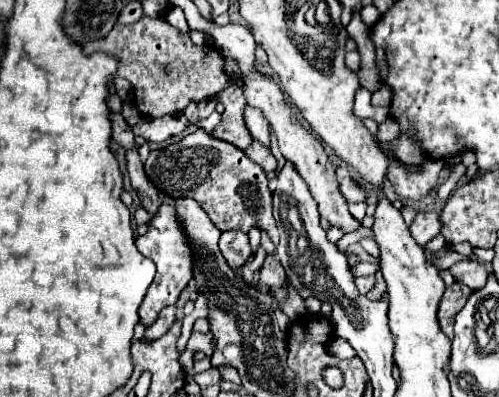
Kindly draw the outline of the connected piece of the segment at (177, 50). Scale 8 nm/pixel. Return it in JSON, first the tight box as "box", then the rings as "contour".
{"box":[85,16,227,118],"contour":[[[143,16],[139,22],[129,24],[129,26],[115,24],[113,30],[107,36],[103,36],[103,38],[99,38],[95,42],[89,42],[85,46],[87,54],[91,54],[95,50],[103,50],[103,52],[109,52],[109,54],[115,54],[115,56],[121,58],[123,66],[119,66],[115,76],[127,78],[133,84],[133,88],[135,88],[135,104],[137,104],[139,112],[143,116],[149,116],[149,118],[159,118],[159,116],[165,116],[165,114],[179,114],[191,102],[199,104],[201,100],[209,100],[209,98],[213,98],[213,96],[217,96],[217,94],[221,94],[225,90],[227,70],[225,70],[223,54],[213,46],[195,46],[191,42],[189,32],[179,32],[175,26],[171,26],[163,18],[147,18],[147,16]]]}

